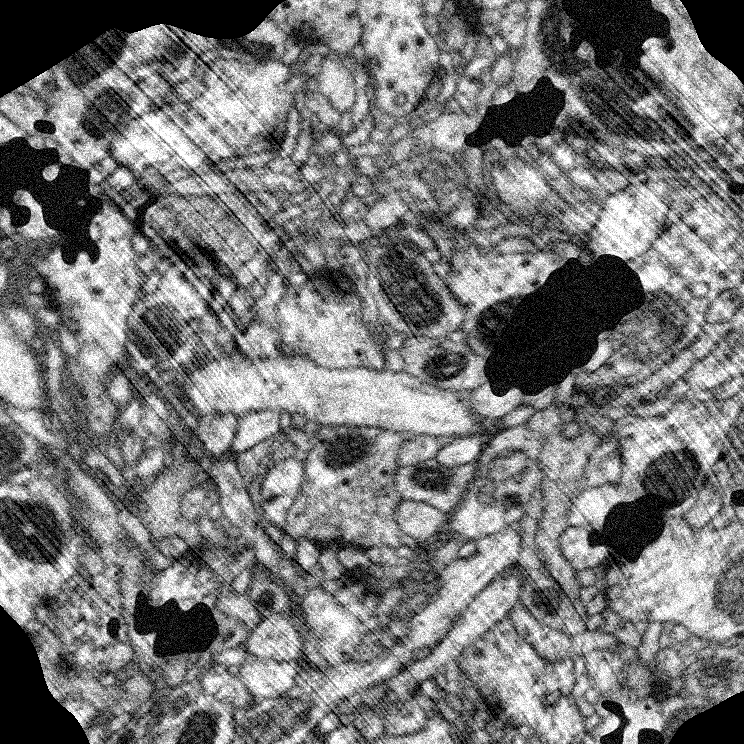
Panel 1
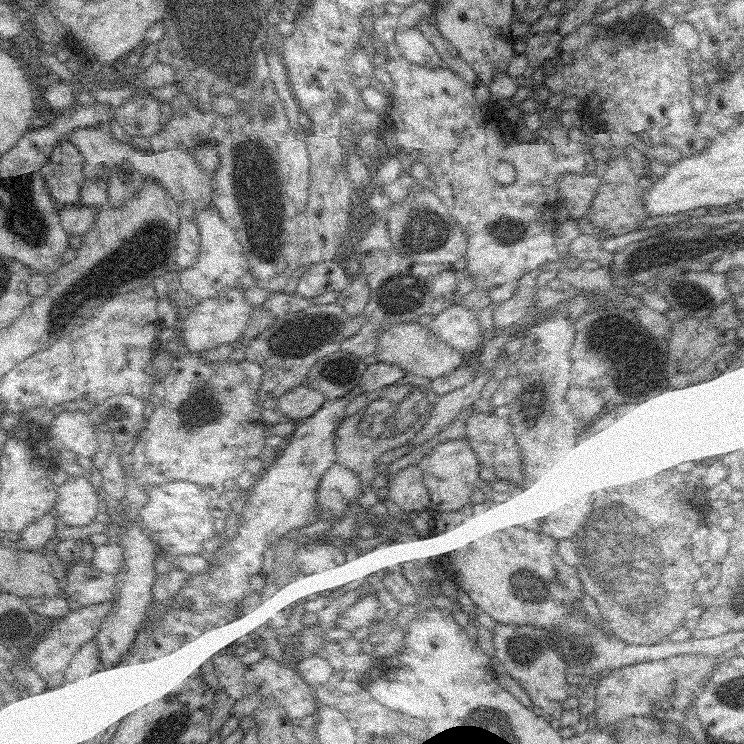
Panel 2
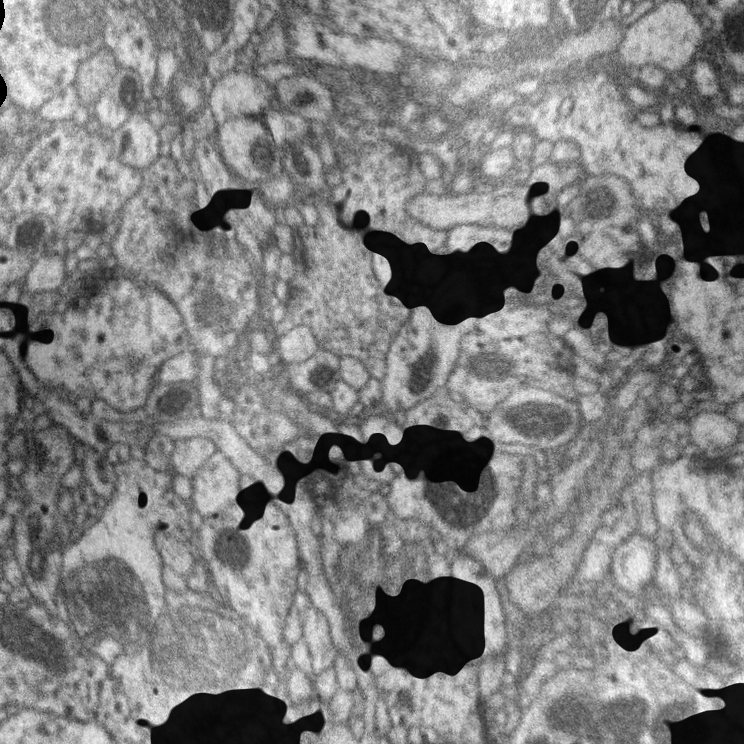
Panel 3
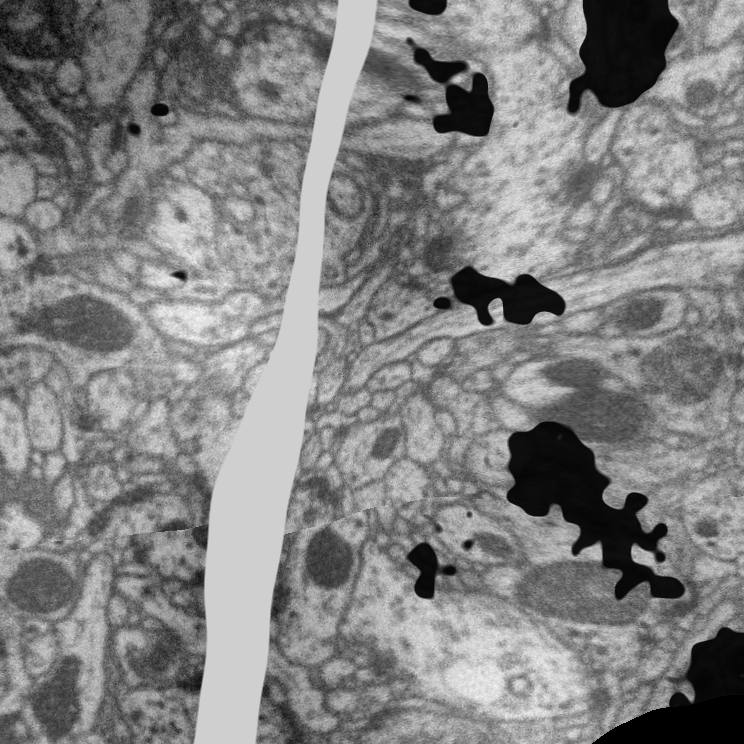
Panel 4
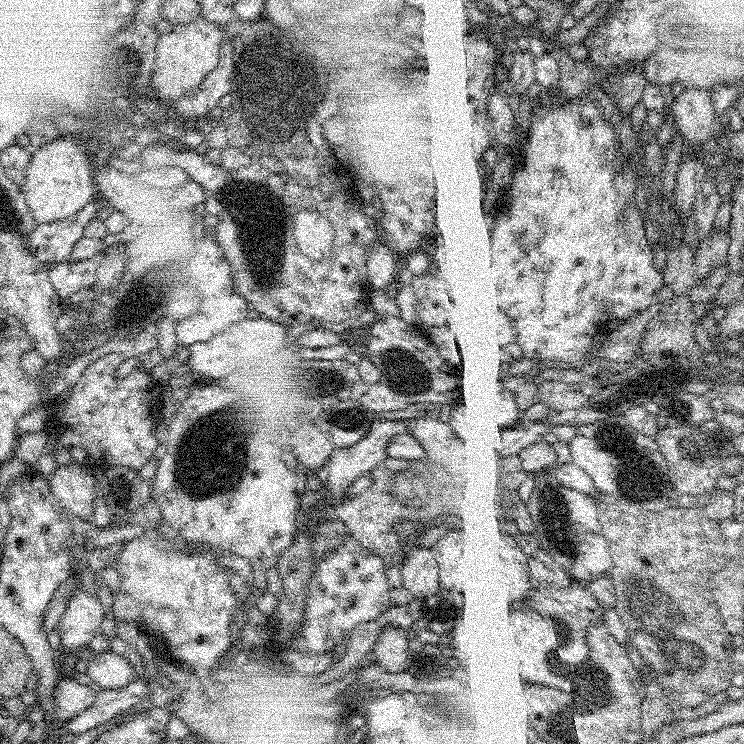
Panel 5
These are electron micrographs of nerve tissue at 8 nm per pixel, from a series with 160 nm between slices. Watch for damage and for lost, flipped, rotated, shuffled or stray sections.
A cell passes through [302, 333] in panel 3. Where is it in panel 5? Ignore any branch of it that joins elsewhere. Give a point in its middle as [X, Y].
[311, 446]

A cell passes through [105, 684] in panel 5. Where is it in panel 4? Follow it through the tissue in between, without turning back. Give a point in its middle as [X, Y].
[198, 636]

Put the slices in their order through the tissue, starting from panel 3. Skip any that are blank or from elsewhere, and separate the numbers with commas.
3, 1, 2, 5, 4

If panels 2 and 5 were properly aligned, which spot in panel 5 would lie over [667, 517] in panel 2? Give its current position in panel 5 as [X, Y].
[678, 565]

